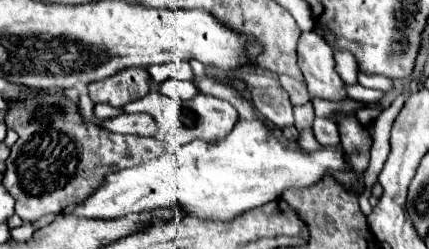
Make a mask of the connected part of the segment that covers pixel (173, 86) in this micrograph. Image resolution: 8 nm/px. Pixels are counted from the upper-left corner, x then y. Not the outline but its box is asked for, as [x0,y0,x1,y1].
[159,81,199,99]

